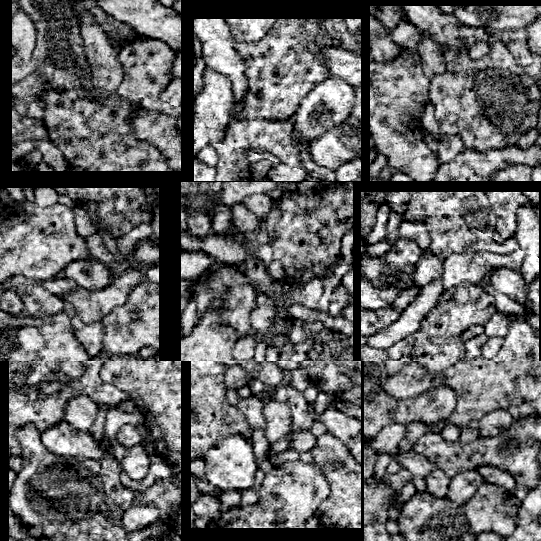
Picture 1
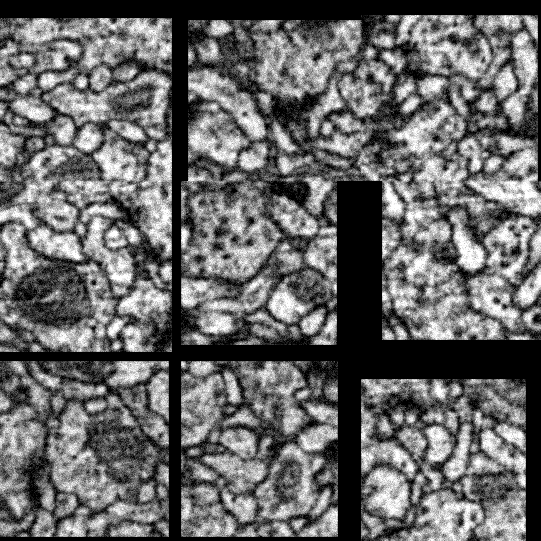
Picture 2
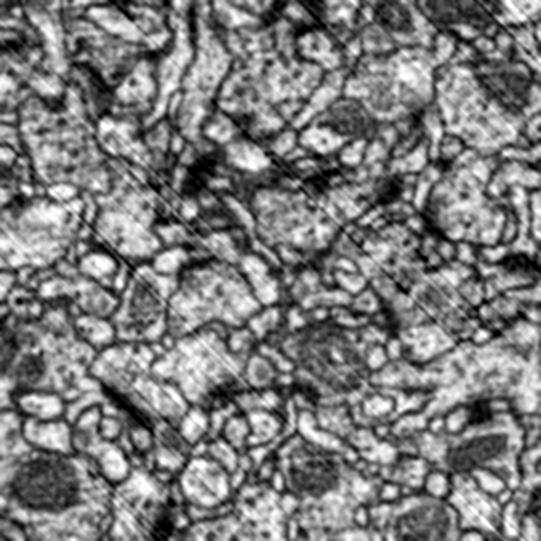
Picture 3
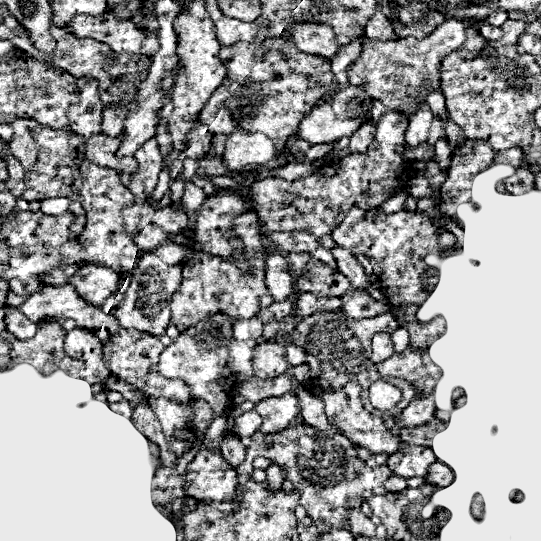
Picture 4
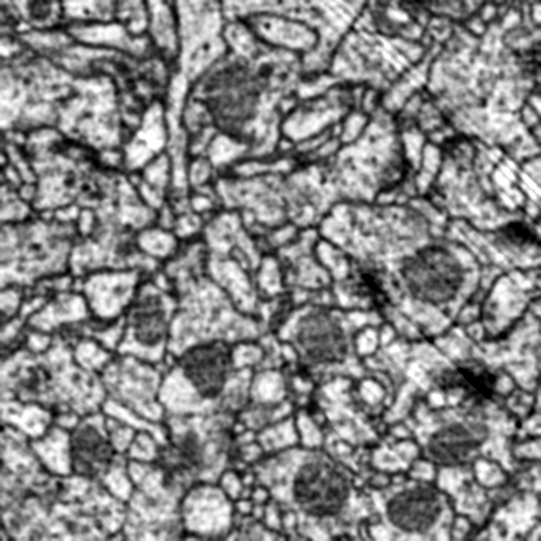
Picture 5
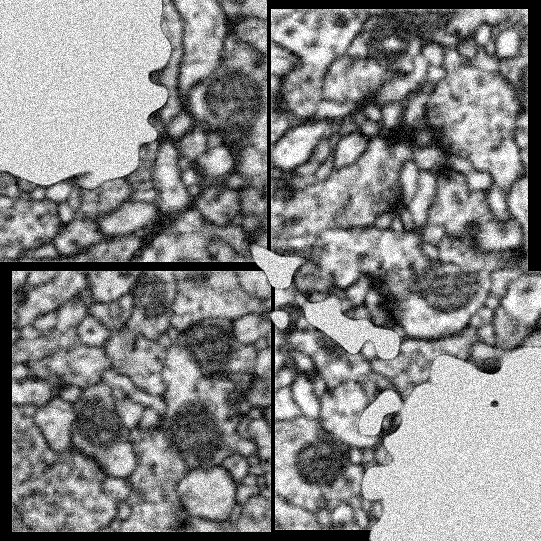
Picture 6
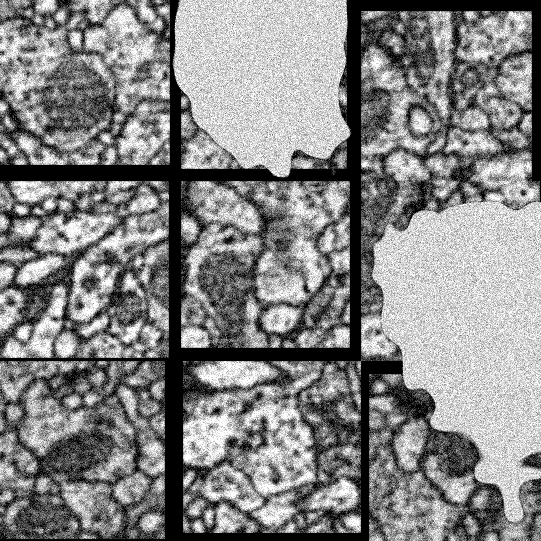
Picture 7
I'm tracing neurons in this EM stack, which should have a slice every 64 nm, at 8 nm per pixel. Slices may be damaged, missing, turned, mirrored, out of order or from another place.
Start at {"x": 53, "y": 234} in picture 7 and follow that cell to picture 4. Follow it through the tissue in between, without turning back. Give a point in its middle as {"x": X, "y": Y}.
{"x": 174, "y": 221}

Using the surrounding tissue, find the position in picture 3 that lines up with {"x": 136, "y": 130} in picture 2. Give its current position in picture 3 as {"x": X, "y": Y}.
{"x": 491, "y": 475}

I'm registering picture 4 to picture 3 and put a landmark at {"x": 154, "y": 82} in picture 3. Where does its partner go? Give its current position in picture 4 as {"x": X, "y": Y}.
{"x": 147, "y": 93}

